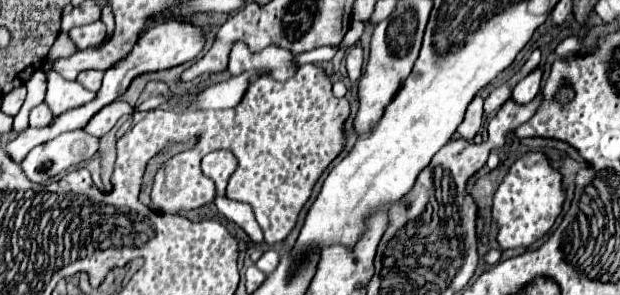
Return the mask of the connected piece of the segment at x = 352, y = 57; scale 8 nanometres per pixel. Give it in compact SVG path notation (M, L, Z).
M359 44L355 48L351 48L351 52L347 54L347 76L351 82L355 82L361 76L361 58L363 58L363 50L359 48Z

